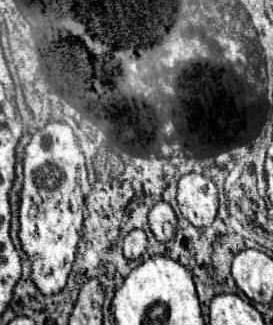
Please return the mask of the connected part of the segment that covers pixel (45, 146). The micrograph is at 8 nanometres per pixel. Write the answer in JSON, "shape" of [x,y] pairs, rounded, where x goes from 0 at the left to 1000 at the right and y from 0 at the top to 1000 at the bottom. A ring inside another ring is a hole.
{"shape":[[[187,372],[158,397],[143,397],[84,471],[84,575],[70,594],[70,742],[84,772],[99,778],[114,803],[114,858],[136,877],[136,889],[158,908],[201,908],[216,902],[238,871],[245,846],[260,840],[282,742],[289,742],[289,705],[304,692],[304,637],[311,637],[311,600],[326,594],[333,569],[319,557],[319,520],[311,520],[311,483],[297,458],[282,452],[275,409],[253,385]]]}

